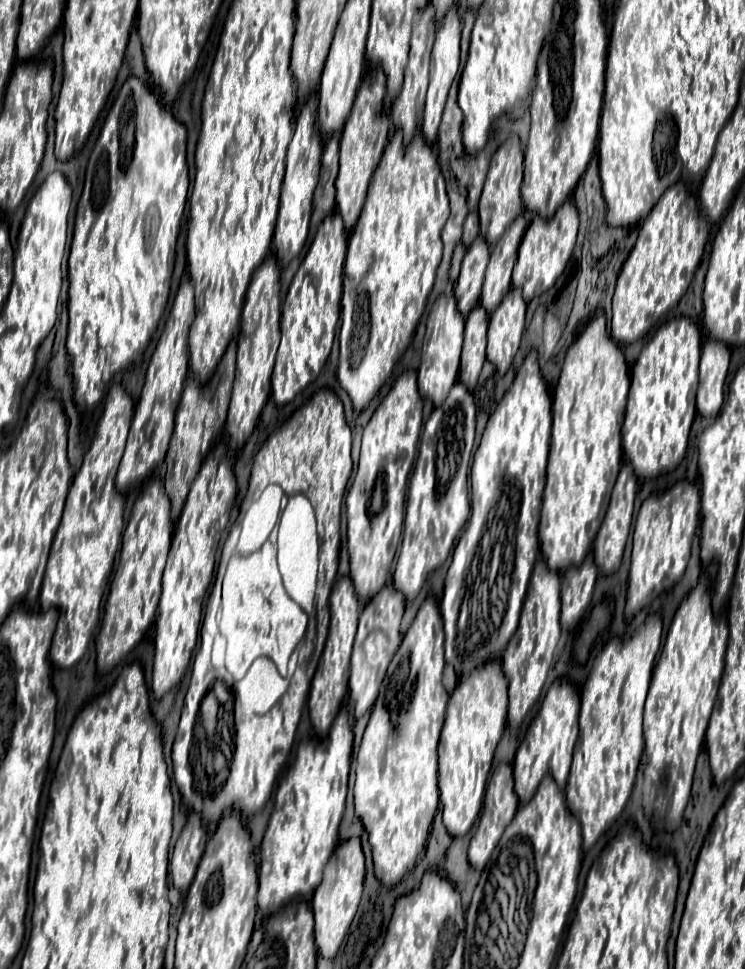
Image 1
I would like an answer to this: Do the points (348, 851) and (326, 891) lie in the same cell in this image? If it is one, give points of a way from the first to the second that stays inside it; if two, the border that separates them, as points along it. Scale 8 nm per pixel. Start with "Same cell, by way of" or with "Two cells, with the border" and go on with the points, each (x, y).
Same cell, by way of (332, 871)

